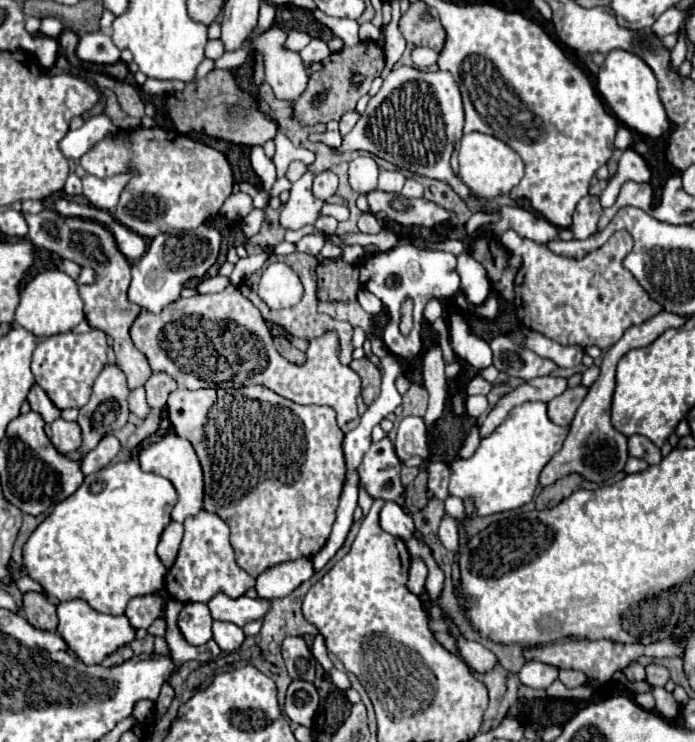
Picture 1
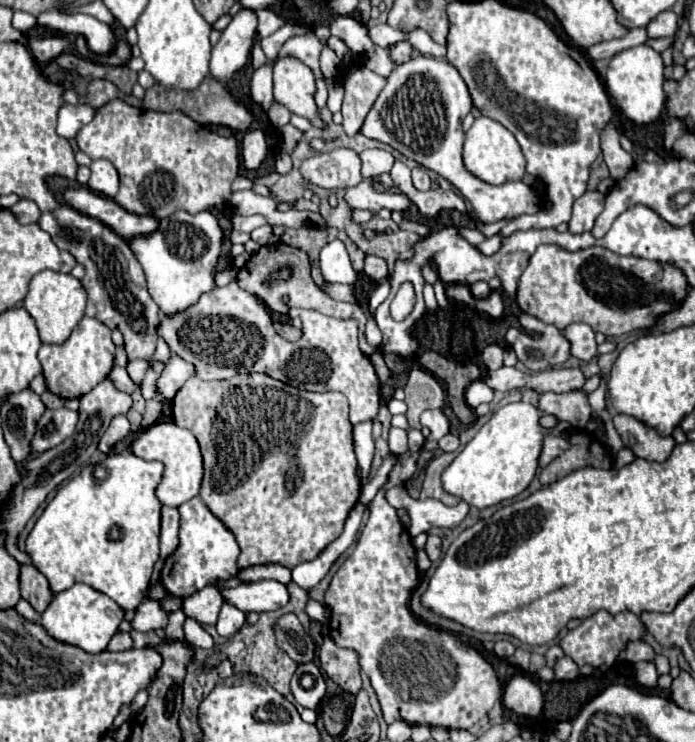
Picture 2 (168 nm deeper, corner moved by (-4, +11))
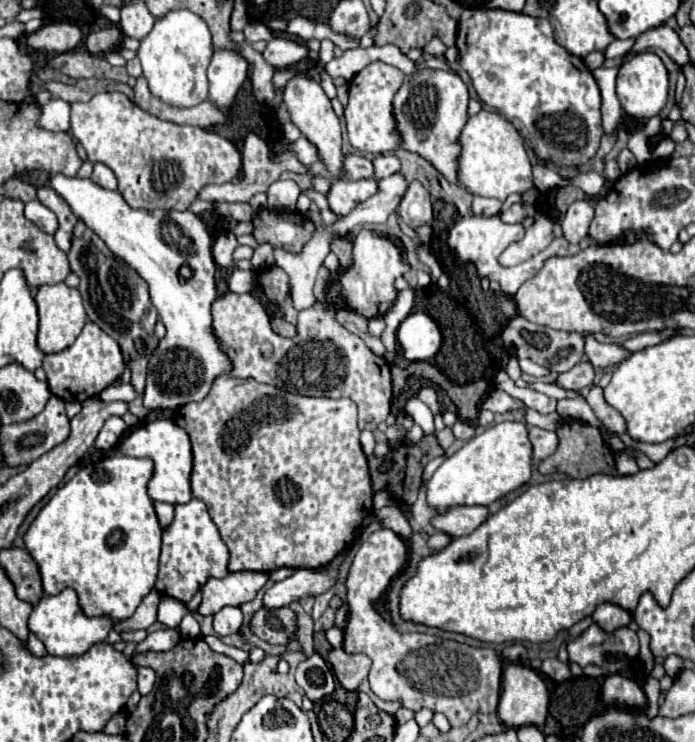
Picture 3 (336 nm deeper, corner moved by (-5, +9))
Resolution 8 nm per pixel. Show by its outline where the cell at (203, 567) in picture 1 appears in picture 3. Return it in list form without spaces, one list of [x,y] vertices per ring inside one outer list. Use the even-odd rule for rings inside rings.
[[[192,498],[188,504],[178,504],[170,528],[162,534],[162,554],[160,554],[160,572],[156,580],[156,590],[162,596],[176,598],[180,602],[190,602],[192,596],[204,586],[204,580],[210,576],[224,578],[228,574],[230,552],[224,540],[218,534],[216,524],[212,522],[208,508],[198,498]]]

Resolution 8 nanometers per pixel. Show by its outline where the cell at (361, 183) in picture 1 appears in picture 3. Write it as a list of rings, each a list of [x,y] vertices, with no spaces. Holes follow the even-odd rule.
[[[390,152],[374,156],[372,164],[374,164],[374,178],[376,180],[382,180],[382,178],[386,178],[386,176],[390,176],[390,174],[394,174],[394,172],[400,170],[398,158],[394,154],[390,154]]]

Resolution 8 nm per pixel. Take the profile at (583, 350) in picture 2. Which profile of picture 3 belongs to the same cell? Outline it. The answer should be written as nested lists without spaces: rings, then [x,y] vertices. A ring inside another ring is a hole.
[[[592,334],[584,336],[584,352],[592,362],[592,366],[598,366],[598,368],[616,366],[630,356],[630,352],[624,350],[620,344],[600,344]]]

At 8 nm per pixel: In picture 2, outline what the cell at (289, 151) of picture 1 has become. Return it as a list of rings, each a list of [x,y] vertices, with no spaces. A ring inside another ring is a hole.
[[[270,8],[257,10],[255,14],[257,14],[257,22],[259,22],[259,26],[257,26],[257,36],[259,38],[265,38],[265,36],[273,34],[275,30],[279,30],[285,24],[285,20],[271,12]]]

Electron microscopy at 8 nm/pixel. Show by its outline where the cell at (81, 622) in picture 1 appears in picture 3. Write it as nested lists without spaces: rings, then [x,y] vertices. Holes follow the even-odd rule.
[[[72,588],[62,590],[56,596],[42,596],[34,606],[28,628],[44,642],[48,654],[54,656],[82,656],[94,644],[106,642],[108,632],[114,628],[114,620],[108,616],[86,616],[78,604],[78,594]]]

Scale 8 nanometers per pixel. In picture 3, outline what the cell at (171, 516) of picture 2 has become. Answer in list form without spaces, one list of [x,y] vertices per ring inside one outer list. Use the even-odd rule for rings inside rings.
[[[156,502],[156,504],[154,504],[154,508],[156,508],[156,514],[158,514],[160,526],[166,530],[166,526],[170,526],[170,522],[174,520],[174,506],[172,506],[172,504]]]

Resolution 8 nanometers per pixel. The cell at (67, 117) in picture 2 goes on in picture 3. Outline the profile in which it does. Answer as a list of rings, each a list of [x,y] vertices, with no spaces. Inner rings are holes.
[[[52,100],[40,106],[42,114],[38,126],[52,132],[68,132],[70,130],[70,104],[64,100]]]

